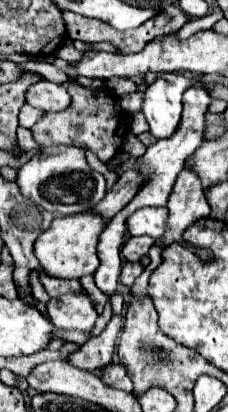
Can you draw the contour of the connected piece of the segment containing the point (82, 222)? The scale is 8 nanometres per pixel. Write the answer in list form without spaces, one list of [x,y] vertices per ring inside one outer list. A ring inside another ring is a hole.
[[[76,213],[68,217],[56,217],[52,225],[36,239],[34,245],[40,269],[52,277],[62,277],[62,279],[80,279],[84,275],[94,275],[100,265],[96,255],[96,245],[106,223],[108,221],[96,213]]]

